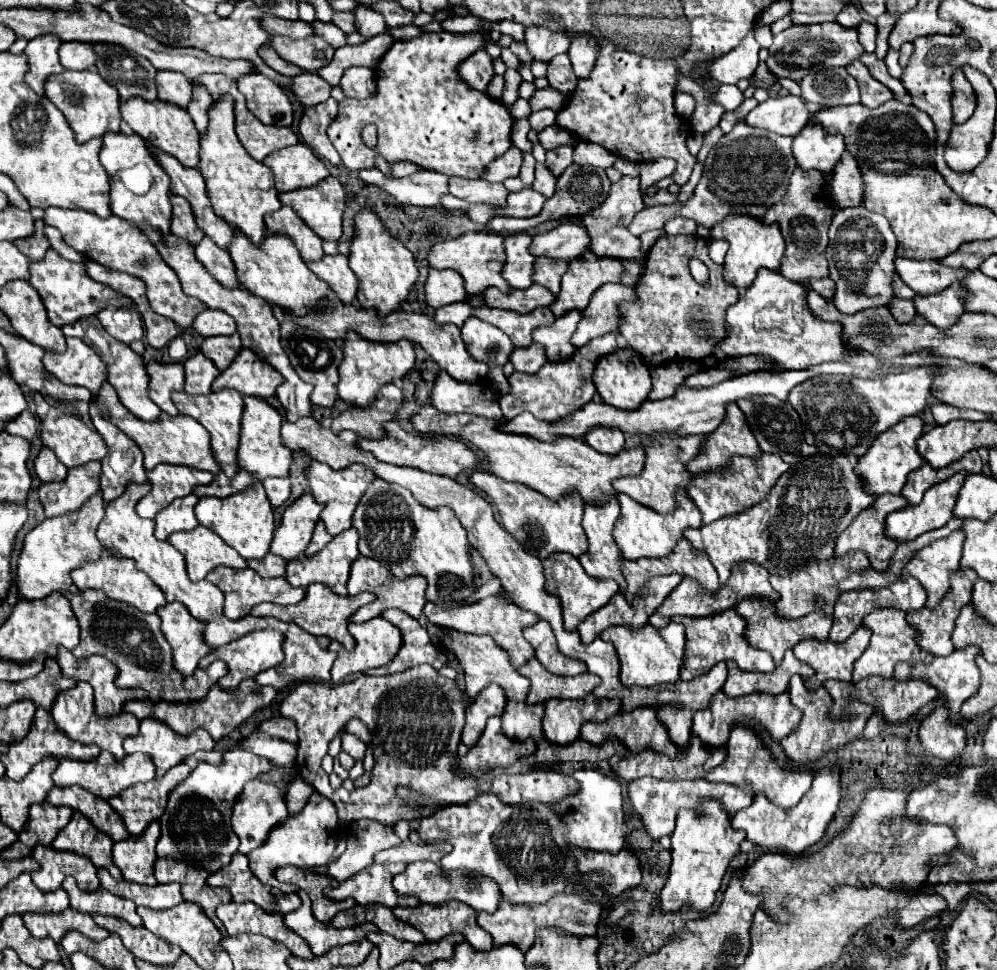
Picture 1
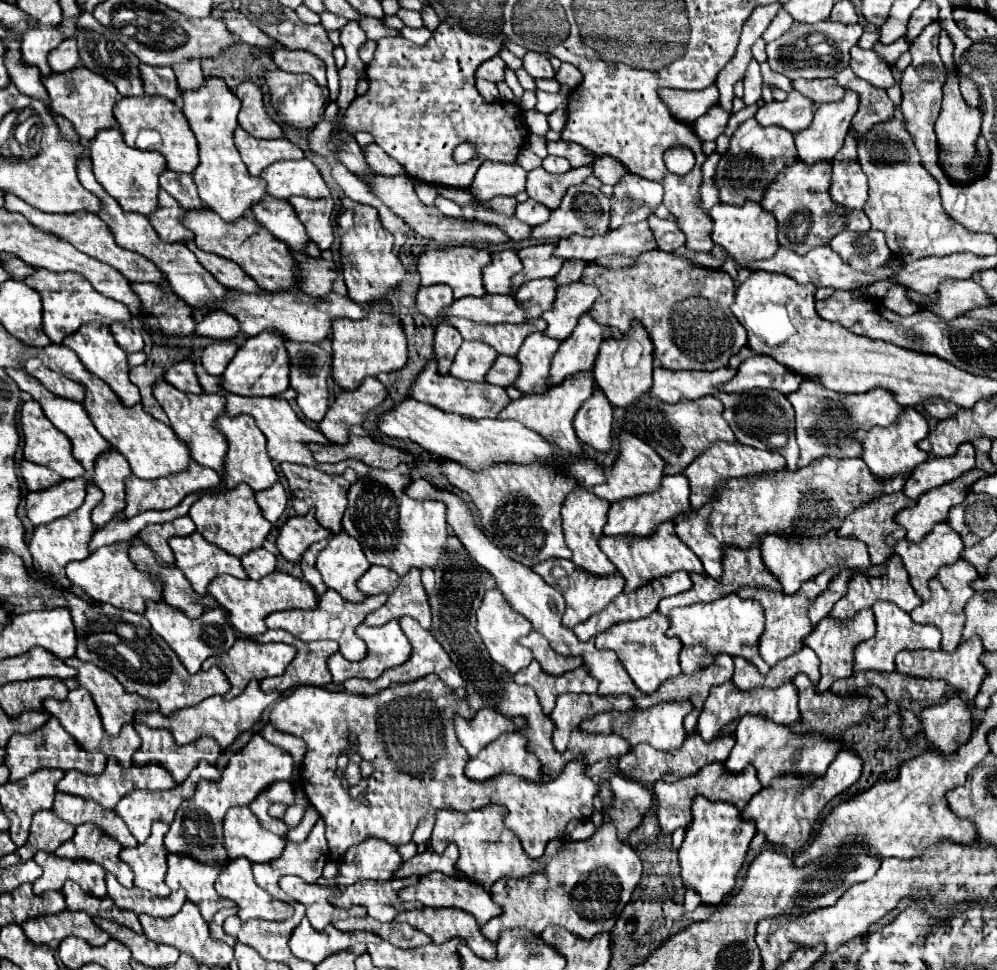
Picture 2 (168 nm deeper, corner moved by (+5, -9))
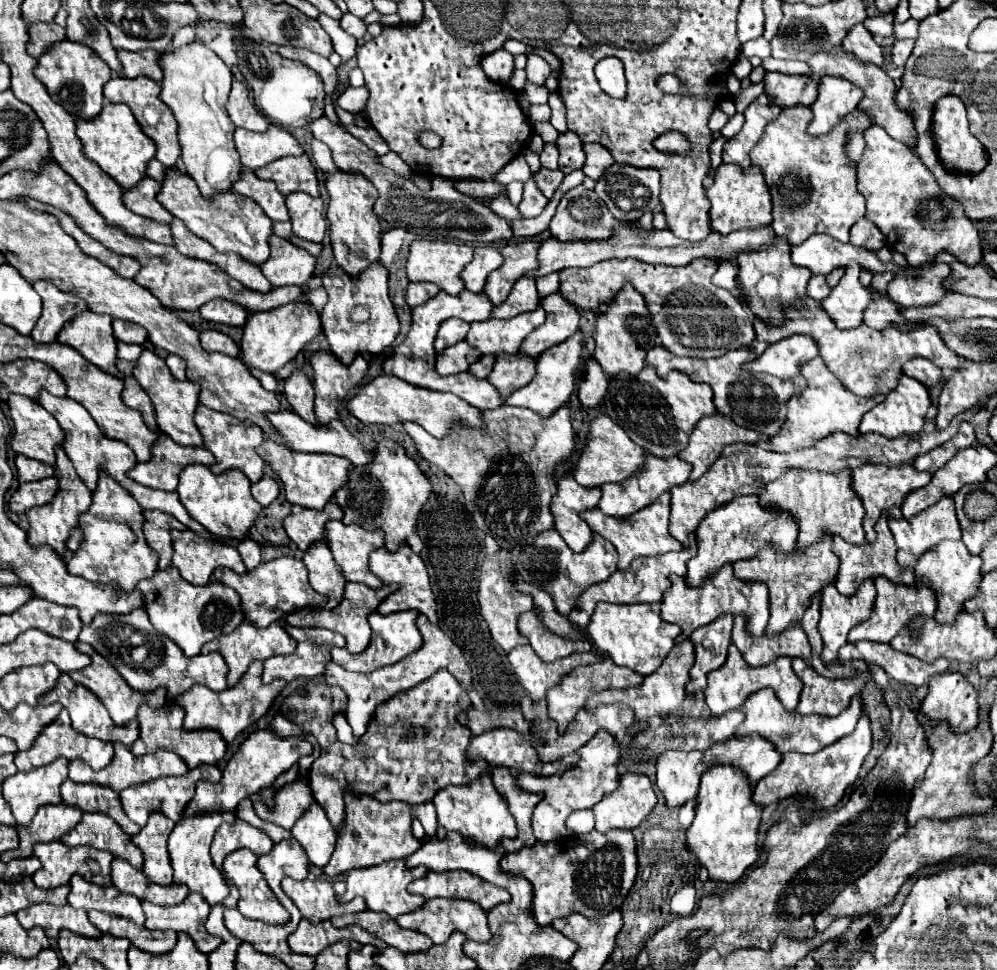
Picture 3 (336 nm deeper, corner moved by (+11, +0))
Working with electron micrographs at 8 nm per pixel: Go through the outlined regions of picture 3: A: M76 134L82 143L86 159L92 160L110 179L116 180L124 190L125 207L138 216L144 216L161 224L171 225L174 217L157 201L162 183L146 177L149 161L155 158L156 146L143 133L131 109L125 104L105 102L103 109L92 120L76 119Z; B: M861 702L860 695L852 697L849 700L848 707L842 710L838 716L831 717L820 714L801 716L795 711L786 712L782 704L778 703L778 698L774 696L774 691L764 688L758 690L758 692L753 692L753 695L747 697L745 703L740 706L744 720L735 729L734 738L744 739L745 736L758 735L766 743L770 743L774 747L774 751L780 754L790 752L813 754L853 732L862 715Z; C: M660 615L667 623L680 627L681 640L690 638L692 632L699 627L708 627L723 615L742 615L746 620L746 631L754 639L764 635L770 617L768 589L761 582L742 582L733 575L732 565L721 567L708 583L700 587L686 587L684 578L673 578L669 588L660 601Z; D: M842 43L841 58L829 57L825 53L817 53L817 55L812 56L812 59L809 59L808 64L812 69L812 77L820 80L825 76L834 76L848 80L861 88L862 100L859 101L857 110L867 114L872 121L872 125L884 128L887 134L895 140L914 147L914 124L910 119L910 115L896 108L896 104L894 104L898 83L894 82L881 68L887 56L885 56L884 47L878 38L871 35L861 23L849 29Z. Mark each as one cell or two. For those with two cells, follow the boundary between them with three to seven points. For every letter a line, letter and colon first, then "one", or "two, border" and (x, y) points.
A: two, border (145, 178), (142, 178), (134, 187), (124, 191)
B: one
C: one
D: two, border (843, 51), (849, 52), (862, 62), (880, 67)

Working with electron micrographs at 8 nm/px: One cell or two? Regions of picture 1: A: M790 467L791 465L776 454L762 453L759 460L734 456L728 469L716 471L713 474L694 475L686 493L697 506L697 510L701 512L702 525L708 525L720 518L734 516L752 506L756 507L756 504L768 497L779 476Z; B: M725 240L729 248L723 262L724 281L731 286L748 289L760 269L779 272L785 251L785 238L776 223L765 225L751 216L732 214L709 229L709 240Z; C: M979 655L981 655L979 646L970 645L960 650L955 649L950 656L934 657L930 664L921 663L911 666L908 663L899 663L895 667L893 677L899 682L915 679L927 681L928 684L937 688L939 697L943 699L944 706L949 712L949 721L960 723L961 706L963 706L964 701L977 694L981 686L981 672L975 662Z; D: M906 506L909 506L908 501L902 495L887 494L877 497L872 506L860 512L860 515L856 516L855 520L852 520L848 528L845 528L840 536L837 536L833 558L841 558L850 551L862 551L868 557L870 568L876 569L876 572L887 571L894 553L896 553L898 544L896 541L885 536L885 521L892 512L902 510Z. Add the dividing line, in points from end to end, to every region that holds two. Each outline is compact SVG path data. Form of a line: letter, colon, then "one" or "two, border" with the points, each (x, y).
A: one
B: one
C: one
D: one

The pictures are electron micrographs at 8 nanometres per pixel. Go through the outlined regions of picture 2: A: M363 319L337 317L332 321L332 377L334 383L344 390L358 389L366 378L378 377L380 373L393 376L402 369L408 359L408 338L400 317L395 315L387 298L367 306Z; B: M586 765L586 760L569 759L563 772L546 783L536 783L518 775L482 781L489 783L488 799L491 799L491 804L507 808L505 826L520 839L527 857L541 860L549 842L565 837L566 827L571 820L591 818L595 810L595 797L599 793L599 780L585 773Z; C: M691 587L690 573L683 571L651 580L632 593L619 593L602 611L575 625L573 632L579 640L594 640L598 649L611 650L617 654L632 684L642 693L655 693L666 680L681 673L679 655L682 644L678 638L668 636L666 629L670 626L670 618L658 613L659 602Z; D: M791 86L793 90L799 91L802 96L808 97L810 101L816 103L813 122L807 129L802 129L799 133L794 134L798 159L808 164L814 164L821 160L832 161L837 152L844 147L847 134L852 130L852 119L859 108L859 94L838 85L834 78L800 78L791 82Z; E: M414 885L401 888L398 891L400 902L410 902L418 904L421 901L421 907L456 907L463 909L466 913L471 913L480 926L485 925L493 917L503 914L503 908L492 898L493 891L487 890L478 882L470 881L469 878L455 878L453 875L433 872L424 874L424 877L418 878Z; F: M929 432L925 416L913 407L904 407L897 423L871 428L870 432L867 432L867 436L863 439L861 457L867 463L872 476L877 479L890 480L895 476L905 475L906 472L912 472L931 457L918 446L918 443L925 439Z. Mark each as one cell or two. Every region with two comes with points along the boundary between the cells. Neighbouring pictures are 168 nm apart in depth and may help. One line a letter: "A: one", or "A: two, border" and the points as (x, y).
A: one
B: one
C: two, border (657, 610), (640, 618), (617, 622), (600, 632), (594, 639)
D: two, border (846, 90), (839, 100), (816, 104)
E: one
F: one

